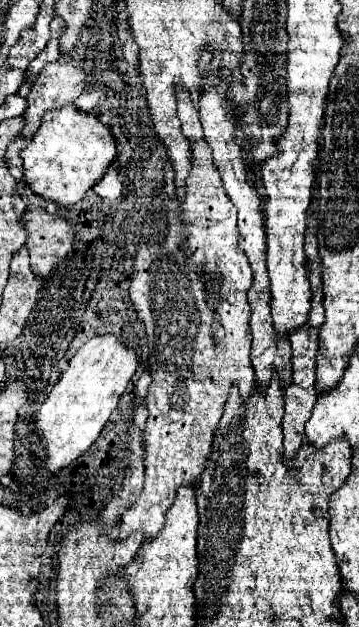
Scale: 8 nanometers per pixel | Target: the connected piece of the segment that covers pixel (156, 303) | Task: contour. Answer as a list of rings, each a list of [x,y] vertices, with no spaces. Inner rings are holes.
[[[177,88],[177,116],[182,122],[181,128],[185,138],[189,138],[193,148],[193,168],[187,176],[187,198],[183,204],[177,202],[175,188],[173,188],[173,170],[163,146],[163,184],[157,184],[157,176],[129,176],[129,168],[119,168],[119,180],[123,188],[117,190],[117,196],[101,196],[101,232],[113,232],[113,248],[135,246],[131,256],[133,260],[133,276],[131,276],[131,302],[145,324],[145,344],[147,344],[147,364],[151,372],[151,386],[147,392],[147,408],[149,418],[145,424],[145,486],[135,502],[123,516],[119,524],[119,540],[125,540],[131,532],[141,530],[145,538],[155,538],[165,528],[165,514],[171,508],[179,486],[197,486],[201,474],[207,466],[211,456],[211,444],[215,436],[215,428],[225,412],[225,404],[229,398],[229,390],[233,386],[239,388],[241,398],[249,398],[251,390],[255,388],[253,366],[249,366],[249,352],[247,362],[239,366],[239,356],[243,346],[251,346],[251,336],[247,334],[249,326],[249,302],[247,290],[251,284],[251,266],[247,264],[245,252],[239,248],[239,231],[237,227],[237,208],[227,198],[219,172],[213,164],[211,148],[203,138],[203,128],[199,122],[199,112],[193,106],[189,94],[183,88]],[[187,250],[193,254],[187,258]],[[211,272],[213,282],[211,286],[221,292],[225,302],[209,310],[205,304],[205,286],[203,274]],[[215,326],[225,328],[225,340],[215,346],[213,344],[213,330]],[[225,352],[225,366],[219,366],[219,360]],[[163,362],[179,362],[181,366],[163,366]]]

